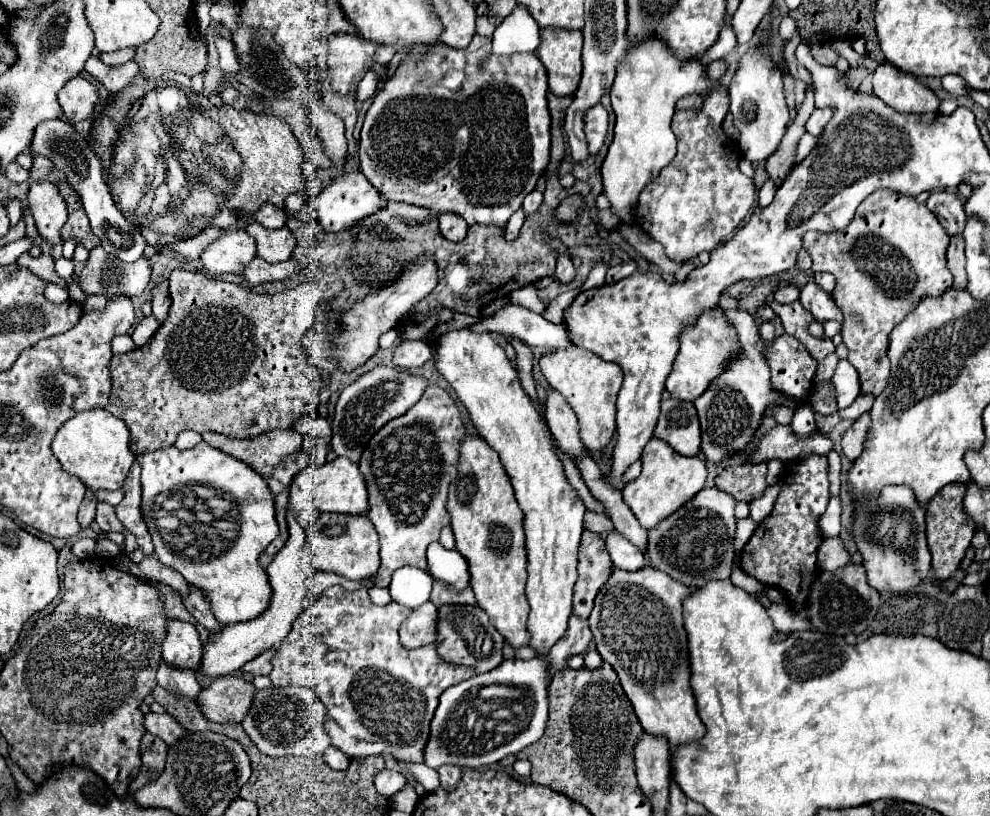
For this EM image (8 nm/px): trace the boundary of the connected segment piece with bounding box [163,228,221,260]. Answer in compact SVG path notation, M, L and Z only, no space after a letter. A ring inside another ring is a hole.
M205 228L201 230L201 234L187 238L187 240L177 240L173 244L163 244L163 248L173 250L175 254L187 258L187 260L197 260L201 256L201 252L205 250L205 246L209 246L209 242L213 242L213 238L217 238L217 234L221 234L219 228Z

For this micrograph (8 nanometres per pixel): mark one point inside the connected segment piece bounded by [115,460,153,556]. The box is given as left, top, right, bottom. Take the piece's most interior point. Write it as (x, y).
(128, 512)

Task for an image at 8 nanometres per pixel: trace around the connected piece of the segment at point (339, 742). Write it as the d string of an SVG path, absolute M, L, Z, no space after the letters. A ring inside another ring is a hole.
M341 586L327 588L293 624L287 638L281 642L273 670L269 674L275 686L307 686L327 706L325 730L331 738L331 746L339 748L349 758L365 758L377 754L389 754L399 762L421 764L423 748L429 740L429 724L439 704L439 696L459 682L473 678L477 672L469 666L455 666L445 662L437 653L437 644L431 643L408 650L399 642L399 626L411 614L397 602L377 606L371 602L365 588L347 592Z

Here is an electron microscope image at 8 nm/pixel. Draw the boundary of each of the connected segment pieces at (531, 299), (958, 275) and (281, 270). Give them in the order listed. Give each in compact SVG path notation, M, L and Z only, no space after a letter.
M531 284L529 286L523 286L523 288L515 290L515 292L511 292L511 300L513 302L519 302L521 306L525 306L525 308L537 312L537 314L543 314L547 310L547 302L541 302L537 298L537 288L531 286Z
M951 236L949 248L947 248L947 266L953 274L953 286L967 286L967 272L965 272L965 246L963 236Z
M253 258L243 270L241 276L245 278L245 282L249 286L261 284L261 282L269 282L269 280L285 280L291 278L299 272L299 264L293 264L291 260L287 262L279 262L279 264L269 264L263 258Z

